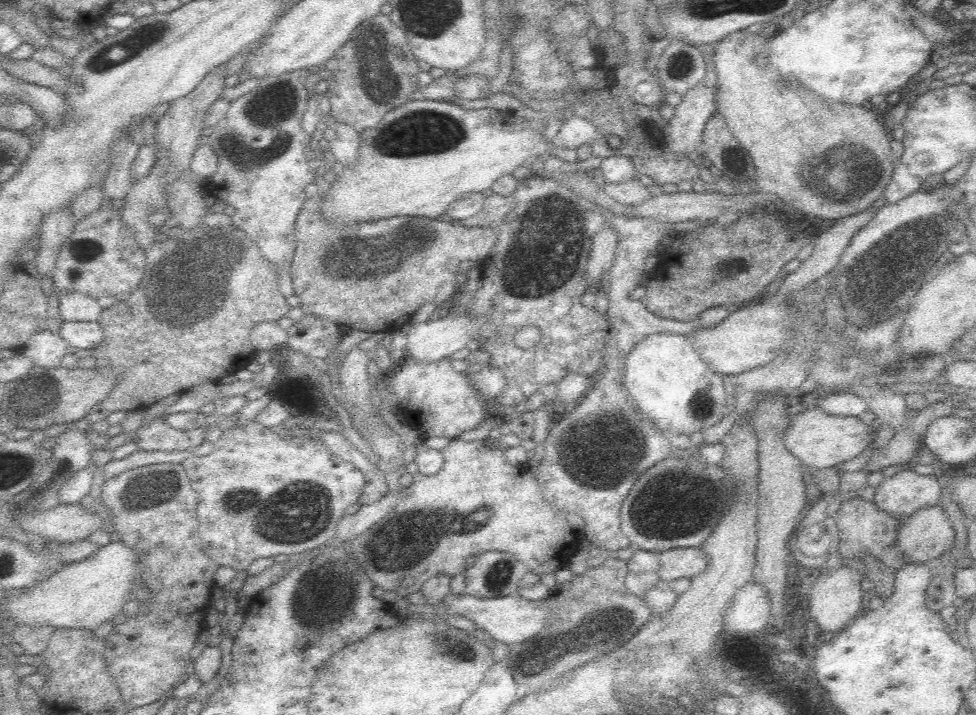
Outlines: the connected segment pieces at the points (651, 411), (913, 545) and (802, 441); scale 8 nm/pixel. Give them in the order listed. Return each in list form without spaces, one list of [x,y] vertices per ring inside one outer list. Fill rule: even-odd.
[[[650,334],[626,358],[626,392],[638,412],[650,418],[656,428],[692,434],[718,424],[722,416],[731,414],[722,384],[722,378],[714,378],[714,372],[694,352],[692,340],[680,334]]]
[[[934,504],[910,514],[906,522],[899,526],[895,540],[898,553],[902,554],[907,563],[924,562],[938,559],[946,554],[952,546],[956,546],[957,538],[950,521],[950,510],[941,504]]]
[[[812,408],[812,410],[806,410],[804,414],[796,414],[796,418],[786,426],[786,430],[784,430],[784,447],[802,462],[805,470],[809,467],[818,470],[841,467],[844,462],[856,458],[865,448],[871,446],[873,429],[872,425],[866,425],[861,418],[853,416],[838,418],[836,415],[822,412],[822,408]]]

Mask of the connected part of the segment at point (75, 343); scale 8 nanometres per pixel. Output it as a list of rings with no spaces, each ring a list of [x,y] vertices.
[[[58,321],[55,331],[66,341],[69,346],[78,348],[79,351],[97,347],[103,339],[102,327],[97,321],[71,322]]]

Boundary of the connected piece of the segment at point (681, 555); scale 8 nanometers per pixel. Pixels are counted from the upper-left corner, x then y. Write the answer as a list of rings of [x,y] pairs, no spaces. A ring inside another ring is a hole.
[[[676,548],[659,554],[660,566],[655,572],[659,580],[672,582],[678,578],[698,576],[706,568],[706,553],[702,548]]]

